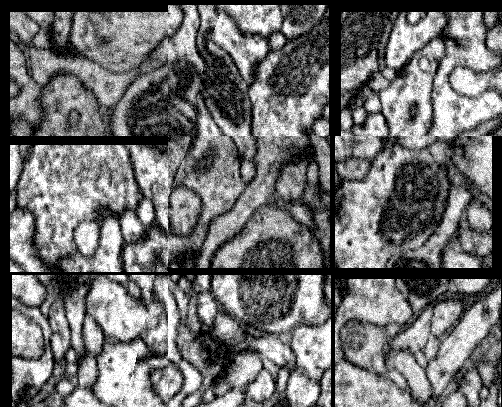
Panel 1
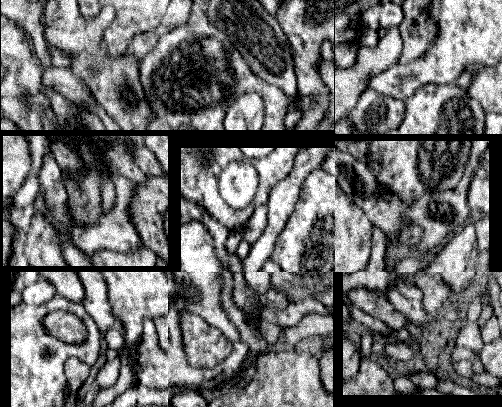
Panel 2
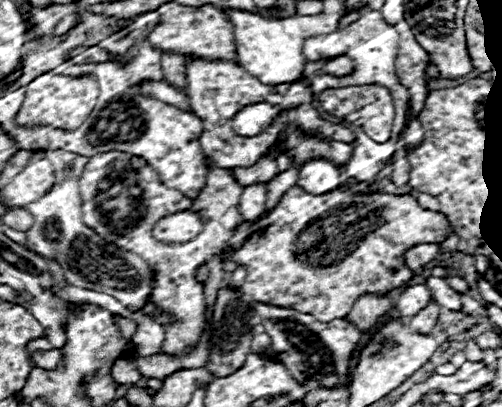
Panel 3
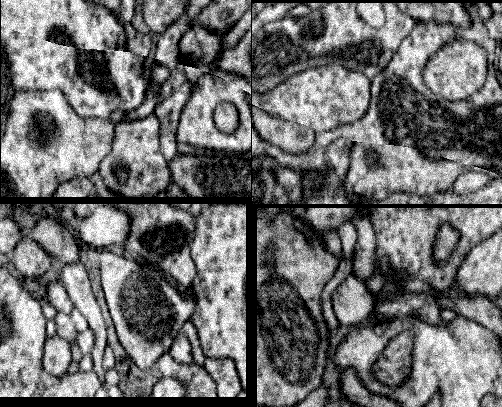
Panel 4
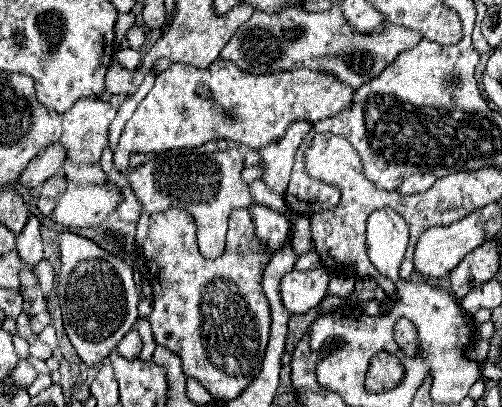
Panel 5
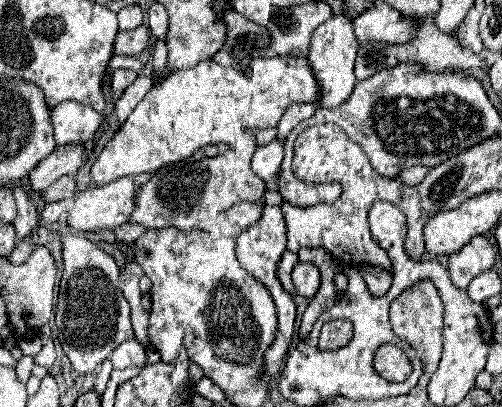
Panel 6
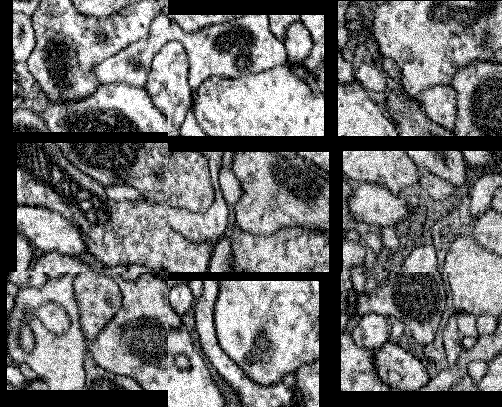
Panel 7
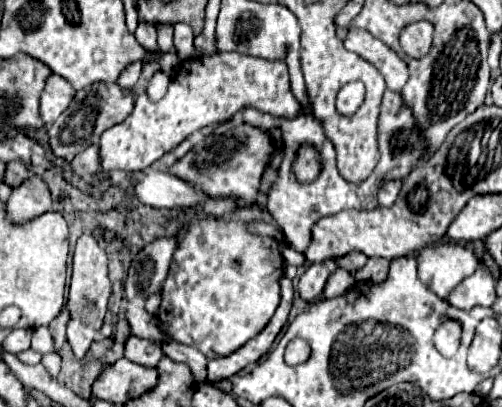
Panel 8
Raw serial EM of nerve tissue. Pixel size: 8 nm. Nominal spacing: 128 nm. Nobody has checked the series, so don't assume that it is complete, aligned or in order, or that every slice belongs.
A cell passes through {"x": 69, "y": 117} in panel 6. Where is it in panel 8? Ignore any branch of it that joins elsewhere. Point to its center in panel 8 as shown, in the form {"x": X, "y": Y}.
{"x": 57, "y": 96}

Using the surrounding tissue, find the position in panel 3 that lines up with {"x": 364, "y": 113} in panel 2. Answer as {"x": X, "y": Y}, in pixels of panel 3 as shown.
{"x": 216, "y": 339}

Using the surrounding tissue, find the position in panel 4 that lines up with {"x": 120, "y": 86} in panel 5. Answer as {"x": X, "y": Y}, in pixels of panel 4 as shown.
{"x": 160, "y": 96}

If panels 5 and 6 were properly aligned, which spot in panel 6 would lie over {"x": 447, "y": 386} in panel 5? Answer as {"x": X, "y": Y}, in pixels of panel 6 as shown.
{"x": 451, "y": 376}

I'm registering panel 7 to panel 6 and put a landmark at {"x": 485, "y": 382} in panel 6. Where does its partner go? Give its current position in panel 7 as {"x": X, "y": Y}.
{"x": 26, "y": 375}

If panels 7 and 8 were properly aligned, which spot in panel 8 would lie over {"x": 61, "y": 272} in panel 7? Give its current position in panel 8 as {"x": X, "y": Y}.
{"x": 446, "y": 289}

